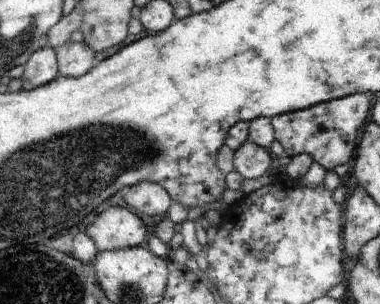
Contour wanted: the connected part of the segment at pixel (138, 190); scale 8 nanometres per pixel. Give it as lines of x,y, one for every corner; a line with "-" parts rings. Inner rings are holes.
141,181
124,187
120,195
129,204
129,209
135,209
139,215
153,217
156,221
165,216
167,207
172,202
165,189
151,181

